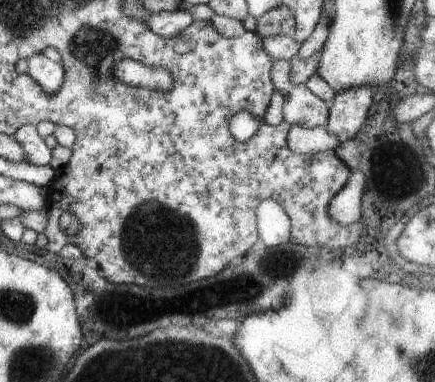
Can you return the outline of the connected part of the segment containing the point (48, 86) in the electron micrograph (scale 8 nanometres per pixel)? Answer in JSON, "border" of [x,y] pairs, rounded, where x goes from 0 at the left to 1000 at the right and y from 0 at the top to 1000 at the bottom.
{"border":[[[92,139],[64,152],[60,194],[74,202],[74,209],[94,228],[101,246],[126,249],[145,212],[143,175],[124,160],[97,149]]]}

